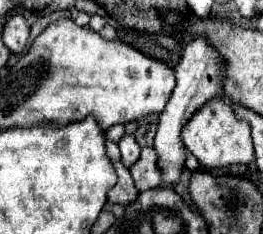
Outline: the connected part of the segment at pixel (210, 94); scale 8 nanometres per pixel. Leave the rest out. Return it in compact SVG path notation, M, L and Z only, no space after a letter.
M203 37L185 45L183 59L179 67L175 69L177 83L165 109L159 115L159 125L157 125L155 143L153 143L155 151L159 153L157 165L161 169L161 187L173 187L179 181L185 169L185 159L187 159L187 149L181 141L181 129L195 115L195 111L199 111L209 99L217 97L223 91L223 65L225 63L219 57L219 53L213 47L209 47L209 43L205 43Z

